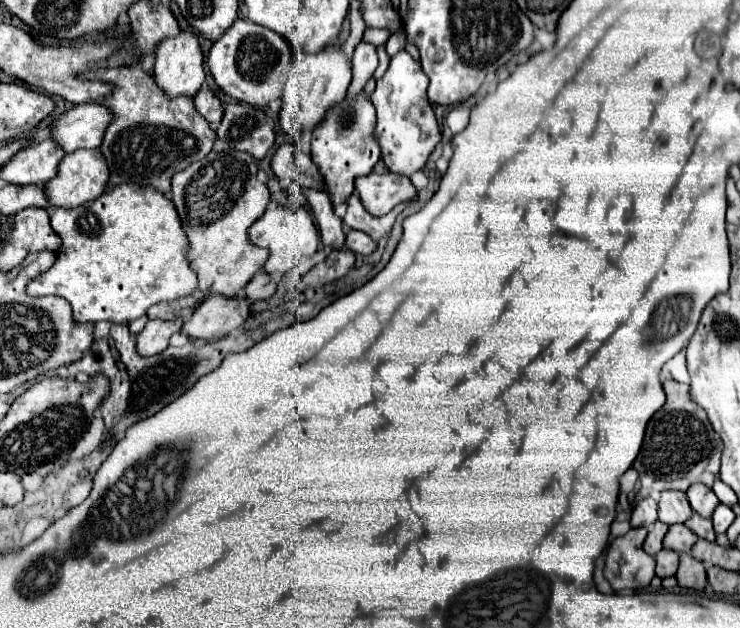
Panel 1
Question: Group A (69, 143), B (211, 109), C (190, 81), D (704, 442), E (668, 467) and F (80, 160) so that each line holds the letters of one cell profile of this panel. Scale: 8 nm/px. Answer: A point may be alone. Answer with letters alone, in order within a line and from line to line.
A
B
C
D E
F

